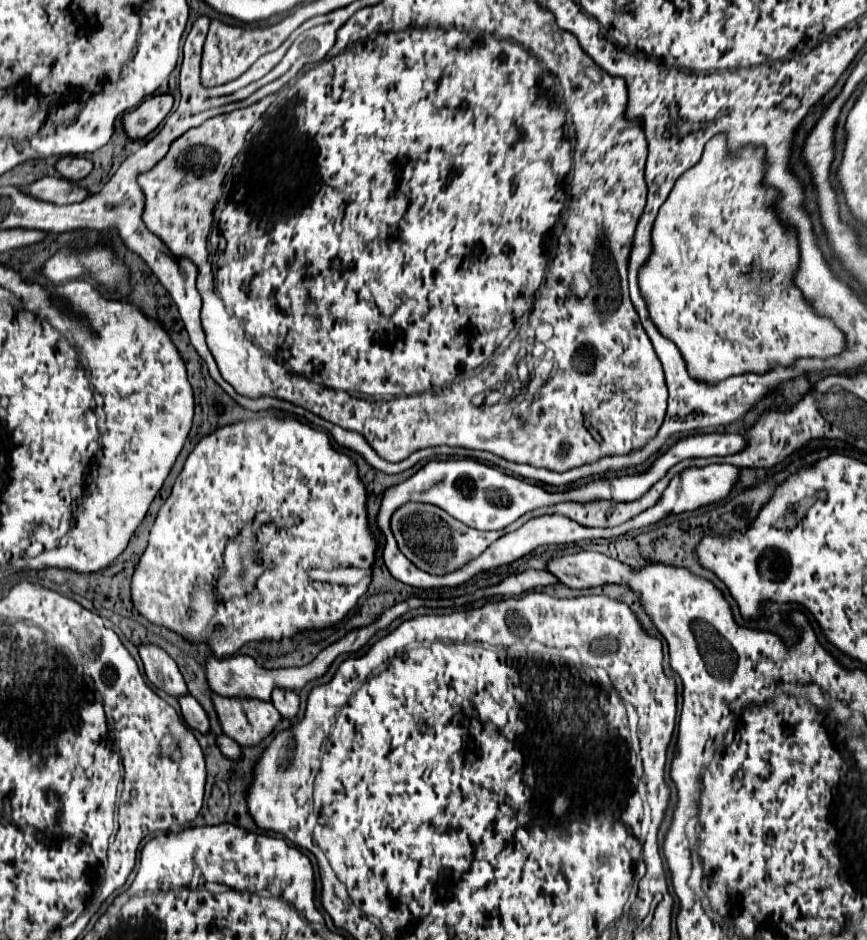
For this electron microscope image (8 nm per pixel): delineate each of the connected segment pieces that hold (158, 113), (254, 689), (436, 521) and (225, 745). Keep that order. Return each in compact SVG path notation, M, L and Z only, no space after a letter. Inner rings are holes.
M157 94L147 98L139 108L123 116L125 132L131 138L145 138L163 122L163 118L171 112L171 108L173 108L171 94Z
M407 600L407 602L401 602L397 606L393 606L391 610L383 612L383 616L373 622L371 626L365 626L365 628L359 628L359 630L353 630L349 632L345 638L333 642L331 646L327 646L323 652L317 654L317 658L303 666L303 668L281 668L281 670L265 670L265 668L259 668L257 662L251 658L251 656L237 656L237 660L215 660L215 658L209 658L207 660L207 680L213 688L213 692L221 694L221 696L237 696L237 698L259 698L259 700L271 700L271 694L275 688L283 688L283 690L301 690L307 682L311 680L317 680L321 676L325 676L325 672L329 670L329 666L333 664L333 660L339 656L339 654L351 654L351 652L357 652L359 648L363 648L379 630L387 628L395 618L403 616L405 612L413 610L413 600Z
M409 502L403 504L391 518L391 530L397 538L397 544L401 552L421 570L437 576L445 576L449 572L455 572L463 568L467 562L475 560L483 550L495 542L495 532L481 532L475 528L469 528L449 516L445 510L421 504L421 502ZM451 544L451 550L449 550Z
M225 734L217 738L217 746L221 748L221 752L227 758L231 758L231 760L239 760L241 758L241 746L235 740L231 740L229 736L225 736Z

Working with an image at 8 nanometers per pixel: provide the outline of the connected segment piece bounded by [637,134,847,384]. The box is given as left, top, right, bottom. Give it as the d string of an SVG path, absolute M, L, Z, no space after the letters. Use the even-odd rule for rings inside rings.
M725 134L713 136L705 144L701 160L693 168L689 168L685 174L681 174L681 178L675 182L671 194L667 196L667 200L659 208L659 214L657 214L657 218L653 222L653 230L651 230L651 254L645 260L645 264L639 268L639 274L637 274L639 290L641 290L641 296L647 302L649 316L651 316L653 324L657 326L657 330L665 338L669 338L679 348L679 352L681 352L681 356L685 360L689 376L695 378L695 380L701 380L705 384L717 384L717 382L721 382L725 378L739 376L739 374L749 374L749 372L767 374L775 366L791 366L799 358L831 358L831 356L839 356L847 348L845 334L835 326L835 322L831 318L827 318L827 316L821 318L813 310L811 302L803 298L803 294L797 288L787 288L789 274L793 274L793 270L799 266L799 238L797 238L795 228L785 226L781 222L781 218L775 216L773 204L775 204L779 192L775 188L763 184L765 170L767 170L765 162L767 162L767 152L765 152L763 146L747 144L745 148L739 148L735 154L731 154L729 146L727 146L727 136Z

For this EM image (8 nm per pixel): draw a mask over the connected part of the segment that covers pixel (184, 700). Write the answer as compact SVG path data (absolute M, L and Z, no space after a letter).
M181 696L179 698L179 704L181 704L181 712L183 712L183 718L185 722L199 730L201 734L209 734L209 718L205 714L205 710L201 708L201 704L193 698L193 696Z

